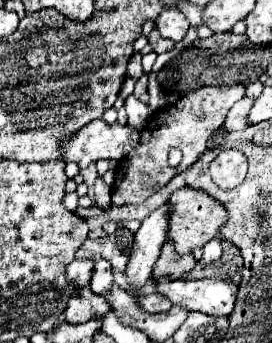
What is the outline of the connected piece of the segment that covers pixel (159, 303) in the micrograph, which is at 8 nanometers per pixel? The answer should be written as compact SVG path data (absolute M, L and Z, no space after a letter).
M148 295L144 297L144 309L148 313L162 313L162 311L168 311L172 307L172 303L162 297L162 295Z

